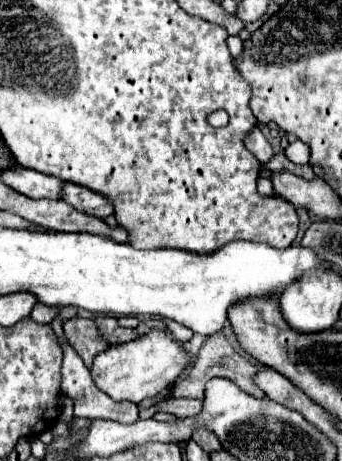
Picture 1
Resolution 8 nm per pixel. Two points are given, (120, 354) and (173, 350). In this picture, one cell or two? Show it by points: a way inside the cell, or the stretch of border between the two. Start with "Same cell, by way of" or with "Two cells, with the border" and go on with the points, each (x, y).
Same cell, by way of (137, 356)

